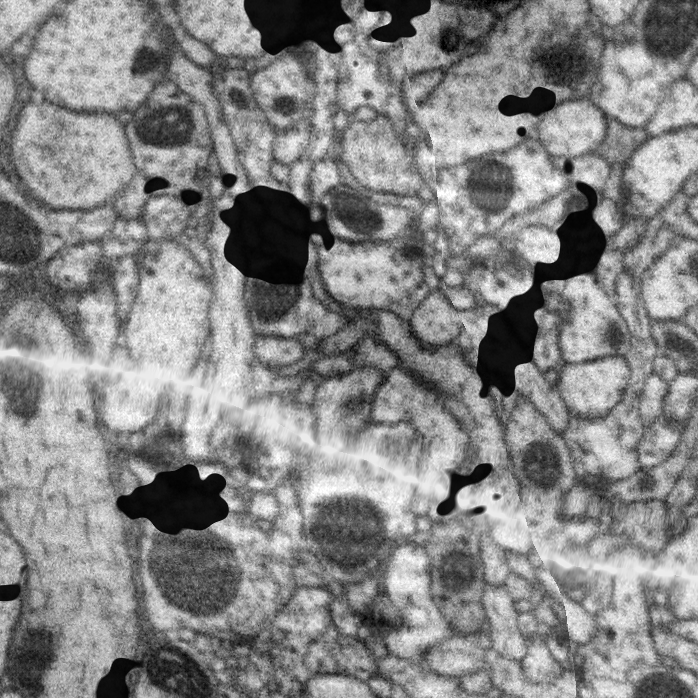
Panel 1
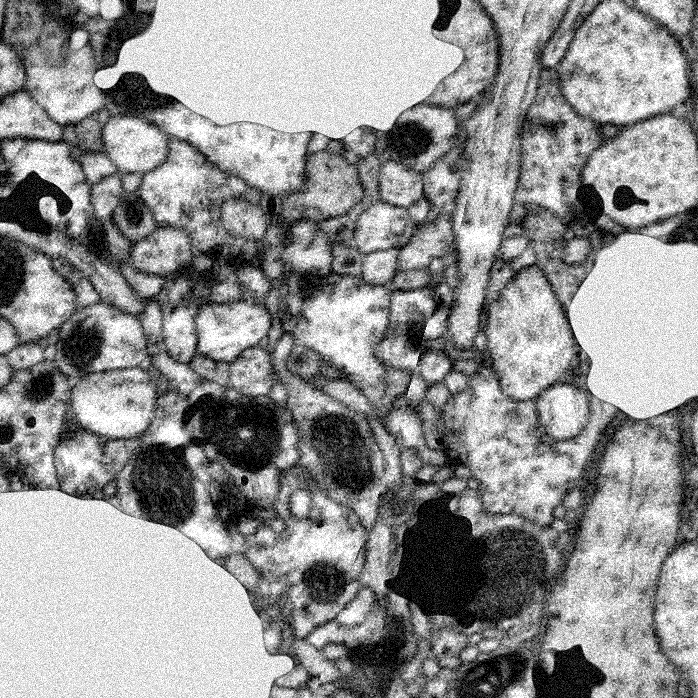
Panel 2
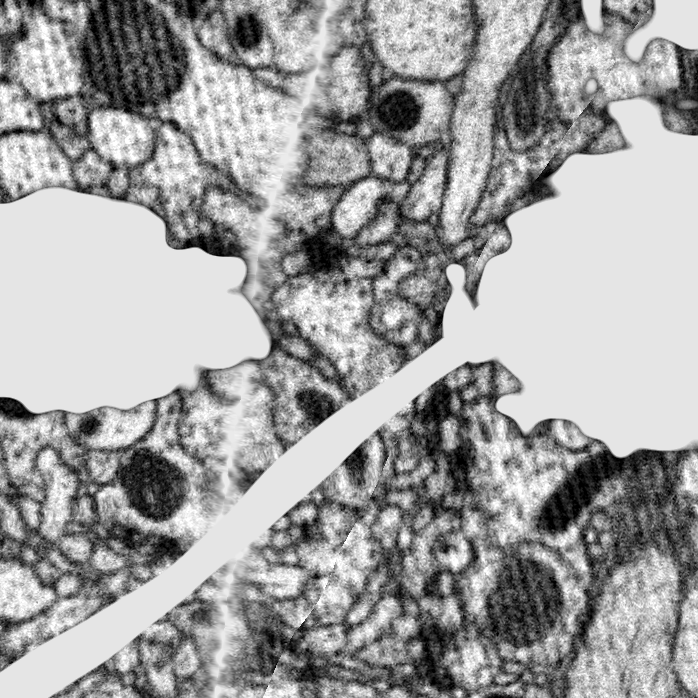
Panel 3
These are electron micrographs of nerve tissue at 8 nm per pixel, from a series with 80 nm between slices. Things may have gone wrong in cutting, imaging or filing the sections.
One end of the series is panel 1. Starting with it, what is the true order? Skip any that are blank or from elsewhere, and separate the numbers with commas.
1, 2, 3

